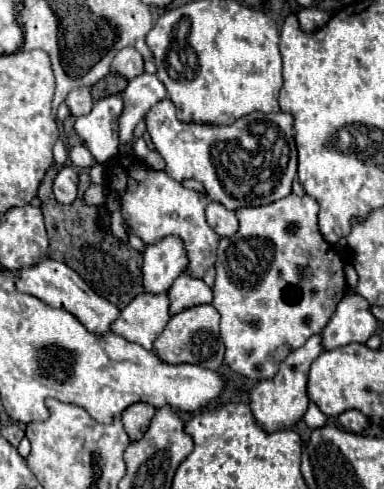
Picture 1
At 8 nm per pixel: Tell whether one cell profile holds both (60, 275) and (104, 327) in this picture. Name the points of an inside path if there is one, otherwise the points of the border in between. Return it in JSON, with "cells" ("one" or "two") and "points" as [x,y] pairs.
{"cells":"one","points":[[90,303],[108,313]]}

